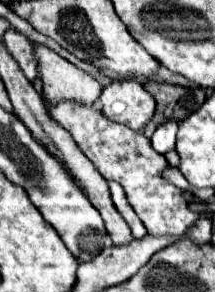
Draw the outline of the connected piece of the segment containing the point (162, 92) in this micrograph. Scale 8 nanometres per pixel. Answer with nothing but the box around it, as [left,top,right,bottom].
[143,81,199,137]

